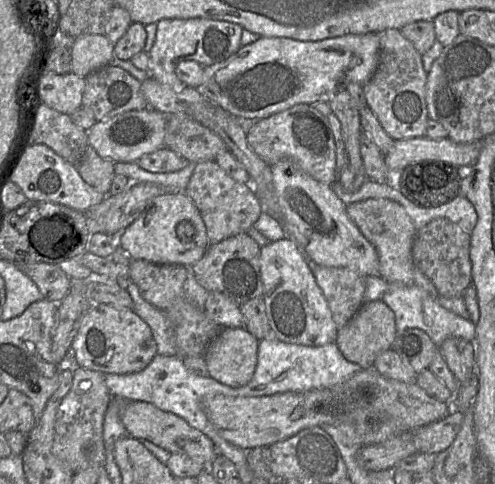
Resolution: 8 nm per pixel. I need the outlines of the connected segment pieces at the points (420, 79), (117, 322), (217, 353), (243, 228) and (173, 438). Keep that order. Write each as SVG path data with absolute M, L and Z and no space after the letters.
M397 29L378 34L379 58L372 78L362 86L367 106L372 110L385 132L394 140L425 136L428 121L425 101L427 72L420 54Z
M93 304L84 315L70 347L74 367L103 374L131 374L143 370L157 354L150 327L131 309Z
M223 328L203 356L208 377L232 388L245 386L256 368L258 344L244 328Z
M214 160L201 161L196 164L186 193L203 218L210 244L247 232L263 212L252 185L237 182Z
M123 401L120 419L128 435L137 440L147 440L169 451L187 455L194 460L210 465L218 454L213 441L201 431L190 426L184 419L162 411L151 403L142 401Z

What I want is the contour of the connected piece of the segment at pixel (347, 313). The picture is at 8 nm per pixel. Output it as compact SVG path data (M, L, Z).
M311 264L315 281L323 292L338 330L359 311L364 302L365 278L358 272L341 267Z

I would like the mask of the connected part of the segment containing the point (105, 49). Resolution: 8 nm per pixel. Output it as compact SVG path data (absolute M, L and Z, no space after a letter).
M84 34L74 39L70 53L71 72L85 78L111 63L114 44L105 35Z

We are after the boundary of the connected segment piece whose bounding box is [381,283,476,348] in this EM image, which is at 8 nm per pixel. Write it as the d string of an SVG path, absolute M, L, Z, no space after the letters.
M388 283L388 289L381 299L394 312L397 333L411 328L420 329L428 334L438 348L451 337L459 337L468 341L475 340L476 324L470 319L462 318L445 309L428 292L415 284Z

